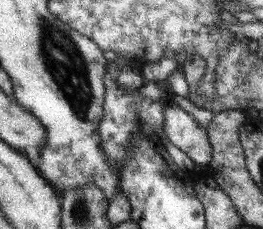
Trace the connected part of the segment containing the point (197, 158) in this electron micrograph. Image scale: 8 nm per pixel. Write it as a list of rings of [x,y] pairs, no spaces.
[[[168,102],[163,109],[163,129],[166,137],[195,164],[208,166],[212,161],[213,151],[208,142],[206,127],[197,124],[192,114],[180,108],[178,104]]]

